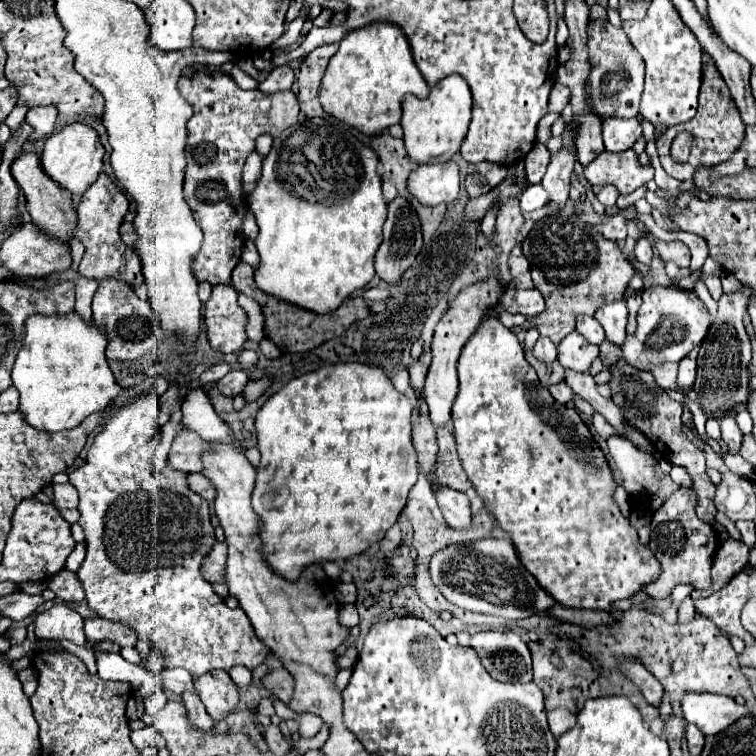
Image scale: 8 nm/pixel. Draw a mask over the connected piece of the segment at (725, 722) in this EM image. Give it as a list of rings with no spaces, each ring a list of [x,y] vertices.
[[[686,693],[682,699],[684,719],[694,723],[704,735],[716,735],[742,715],[750,715],[746,705],[738,705],[728,695]]]

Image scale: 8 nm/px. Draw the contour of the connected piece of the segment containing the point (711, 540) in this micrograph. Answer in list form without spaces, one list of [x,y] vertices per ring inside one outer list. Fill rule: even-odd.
[[[678,489],[674,491],[662,507],[654,513],[650,523],[650,551],[660,561],[662,573],[656,581],[642,587],[642,591],[652,599],[666,599],[674,585],[692,585],[694,589],[708,589],[712,585],[712,563],[718,551],[718,535],[714,527],[696,515],[696,491],[694,489]]]

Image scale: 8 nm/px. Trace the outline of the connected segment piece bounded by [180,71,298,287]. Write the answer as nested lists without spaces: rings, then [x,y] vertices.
[[[204,71],[194,77],[182,77],[180,93],[192,101],[194,107],[186,139],[184,199],[204,231],[202,249],[192,259],[192,273],[198,283],[208,281],[212,287],[228,285],[230,273],[238,265],[246,243],[242,233],[242,221],[246,215],[242,189],[244,161],[254,151],[258,135],[272,133],[274,137],[280,136],[298,121],[298,101],[292,91],[276,95],[264,95],[258,89],[244,91],[228,73],[214,73],[210,77]]]

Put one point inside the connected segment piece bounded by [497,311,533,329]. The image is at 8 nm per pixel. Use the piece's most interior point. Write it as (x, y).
(509, 320)

